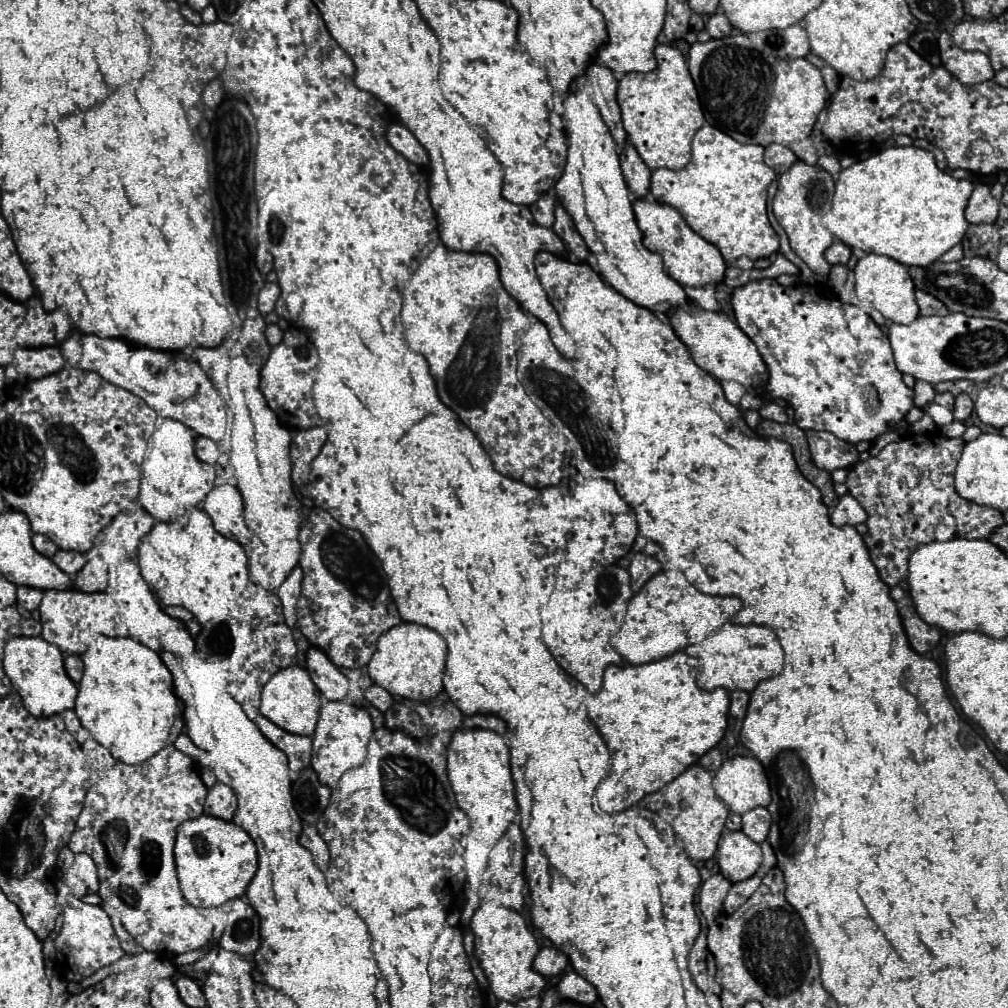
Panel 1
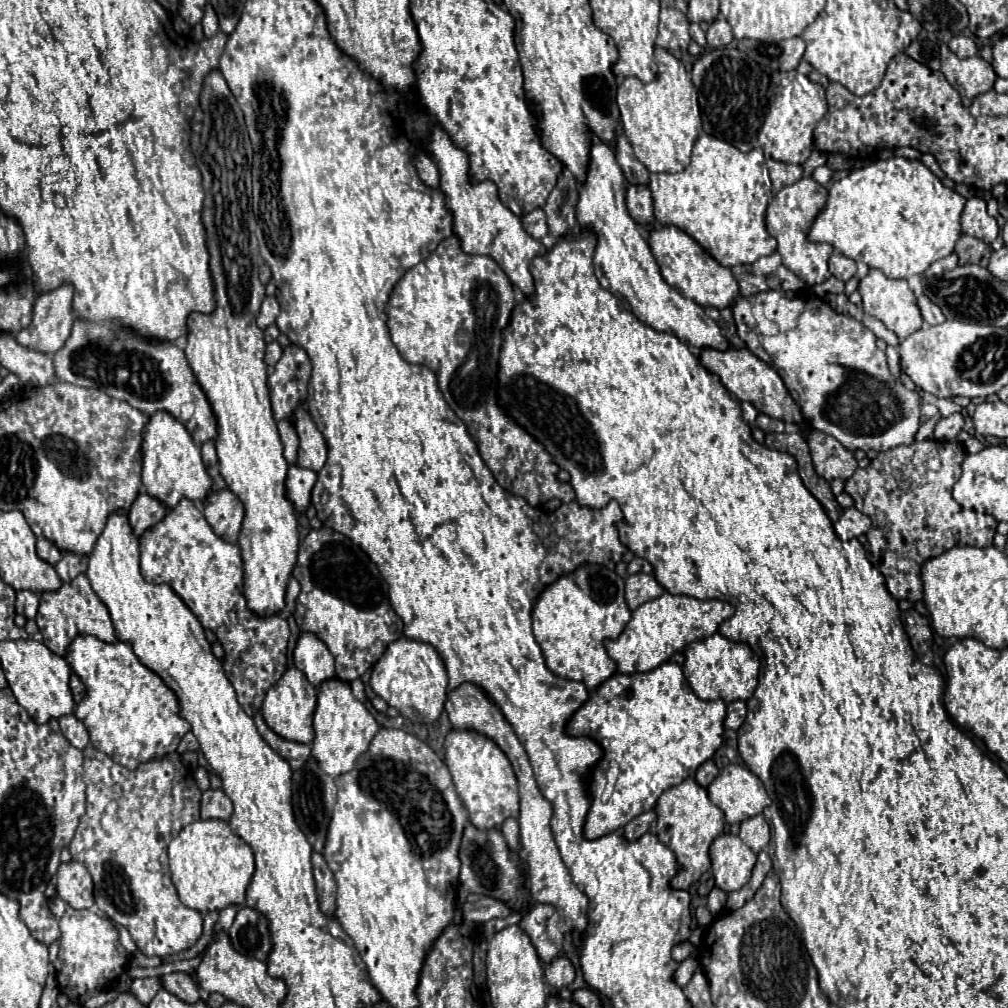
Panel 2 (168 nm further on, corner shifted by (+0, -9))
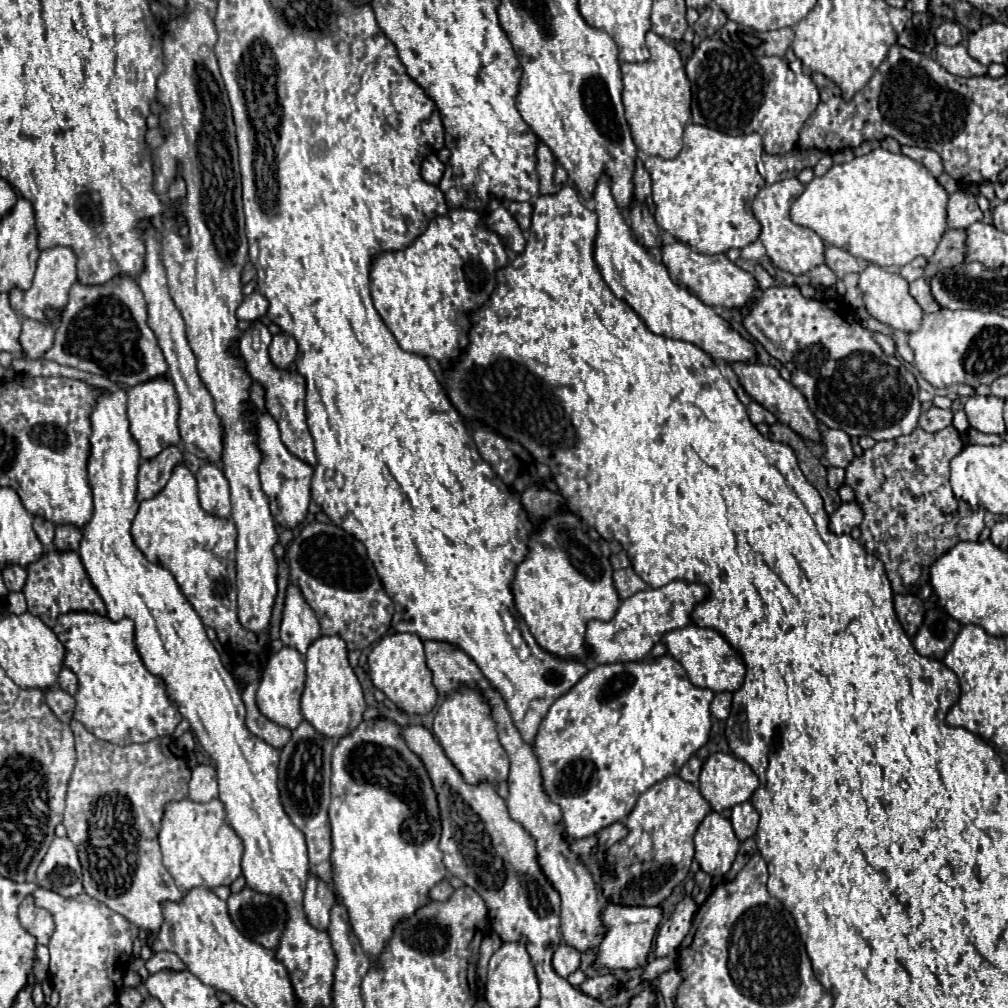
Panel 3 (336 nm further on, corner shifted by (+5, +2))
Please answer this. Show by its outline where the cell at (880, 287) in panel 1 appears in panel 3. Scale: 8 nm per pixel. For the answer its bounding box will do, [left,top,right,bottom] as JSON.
[858,264,922,332]

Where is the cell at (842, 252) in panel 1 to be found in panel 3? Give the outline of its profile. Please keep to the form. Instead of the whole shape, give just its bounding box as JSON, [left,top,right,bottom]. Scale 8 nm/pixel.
[824,246,858,278]

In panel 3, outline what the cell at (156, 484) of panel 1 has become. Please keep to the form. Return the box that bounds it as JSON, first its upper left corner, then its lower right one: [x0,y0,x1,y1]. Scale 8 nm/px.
[128,376,180,460]

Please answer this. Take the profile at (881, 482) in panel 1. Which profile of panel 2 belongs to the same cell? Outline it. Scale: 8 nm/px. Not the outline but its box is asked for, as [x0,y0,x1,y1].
[845,441,995,601]

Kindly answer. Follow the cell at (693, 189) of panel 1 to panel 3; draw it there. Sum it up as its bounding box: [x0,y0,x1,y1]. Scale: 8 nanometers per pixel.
[644,124,764,254]

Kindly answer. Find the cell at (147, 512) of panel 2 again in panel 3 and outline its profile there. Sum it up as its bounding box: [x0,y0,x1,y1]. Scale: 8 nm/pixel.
[138,446,182,500]

